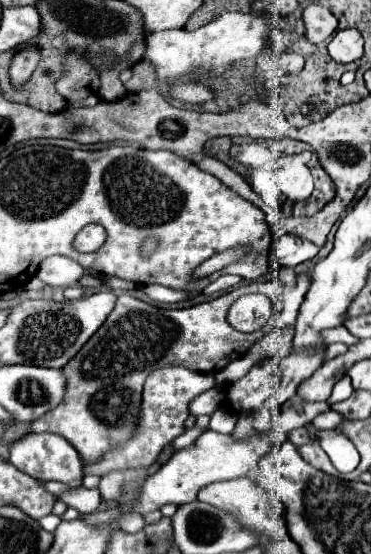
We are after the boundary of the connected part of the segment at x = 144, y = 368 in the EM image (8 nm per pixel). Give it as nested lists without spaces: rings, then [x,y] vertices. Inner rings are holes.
[[[279,279],[273,281],[255,281],[251,285],[241,285],[233,289],[231,293],[225,293],[213,301],[189,307],[189,309],[157,309],[145,301],[139,301],[127,293],[117,297],[115,309],[109,313],[107,321],[97,329],[97,333],[83,345],[83,349],[71,359],[65,367],[63,373],[67,375],[67,393],[63,403],[49,411],[47,415],[39,417],[37,421],[31,423],[33,433],[57,433],[65,437],[81,455],[85,461],[95,461],[99,459],[109,447],[113,447],[119,441],[125,441],[131,437],[137,425],[137,413],[141,405],[141,391],[147,373],[167,367],[167,365],[183,365],[187,369],[199,371],[199,373],[217,373],[223,367],[227,367],[231,361],[243,357],[255,341],[259,341],[265,331],[255,331],[255,333],[239,333],[227,323],[227,311],[231,303],[245,295],[245,293],[283,293],[285,287],[281,285]]]

